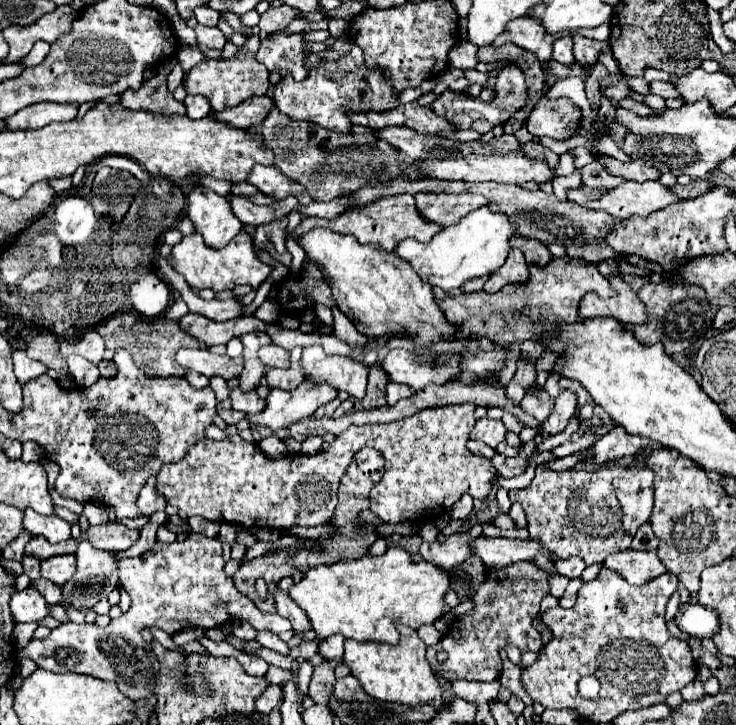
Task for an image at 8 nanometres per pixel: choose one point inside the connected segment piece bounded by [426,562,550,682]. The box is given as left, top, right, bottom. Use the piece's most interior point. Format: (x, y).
(508, 601)

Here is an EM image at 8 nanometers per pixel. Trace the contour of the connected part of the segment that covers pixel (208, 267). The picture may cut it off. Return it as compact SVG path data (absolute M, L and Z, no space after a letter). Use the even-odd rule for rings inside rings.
M192 232L188 236L184 236L178 244L172 246L172 252L168 256L168 262L170 266L182 274L186 278L186 282L192 286L192 288L212 288L214 292L220 292L220 290L234 290L236 286L252 286L252 288L258 288L266 278L268 274L272 272L272 266L268 264L262 264L256 256L256 250L254 250L254 242L250 238L248 232L240 232L236 234L226 248L222 250L214 250L214 248L208 248L202 240L202 236L198 236L198 232Z

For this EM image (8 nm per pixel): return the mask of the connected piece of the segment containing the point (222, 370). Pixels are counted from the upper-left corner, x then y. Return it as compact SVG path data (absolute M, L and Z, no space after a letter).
M180 348L176 352L176 362L184 368L196 370L204 376L222 376L224 380L236 378L242 372L242 356L216 356L210 354L206 348Z

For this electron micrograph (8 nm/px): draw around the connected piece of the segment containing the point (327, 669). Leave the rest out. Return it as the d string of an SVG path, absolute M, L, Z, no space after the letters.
M328 660L326 664L320 664L314 668L308 696L314 700L314 704L328 704L330 692L334 692L334 666L338 660Z

